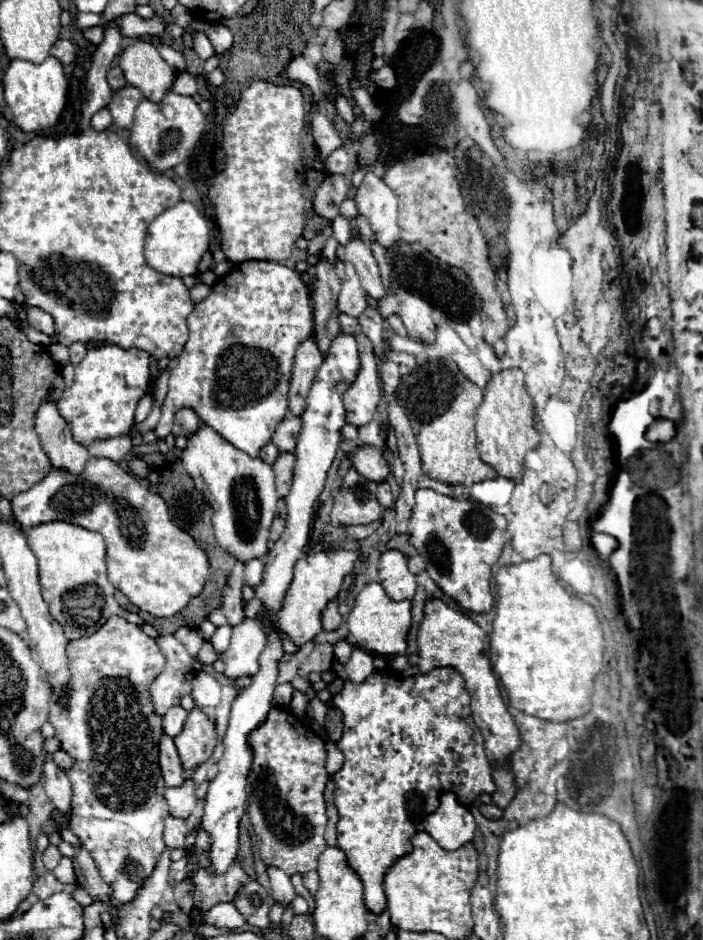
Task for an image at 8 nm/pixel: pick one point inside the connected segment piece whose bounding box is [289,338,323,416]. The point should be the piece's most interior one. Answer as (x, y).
(308, 359)

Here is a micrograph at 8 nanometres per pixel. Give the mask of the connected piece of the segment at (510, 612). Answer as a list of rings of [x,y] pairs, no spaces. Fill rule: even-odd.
[[[541,554],[529,562],[515,566],[501,566],[495,574],[497,588],[497,614],[489,642],[489,656],[493,670],[509,694],[509,704],[523,714],[537,716],[551,722],[567,722],[581,718],[591,710],[593,680],[603,666],[605,638],[601,620],[595,608],[579,596],[567,592],[551,570],[551,558]]]

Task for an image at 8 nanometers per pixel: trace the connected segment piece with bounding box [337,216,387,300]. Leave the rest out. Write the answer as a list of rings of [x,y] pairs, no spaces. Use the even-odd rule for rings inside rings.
[[[359,216],[359,236],[349,240],[349,244],[339,246],[337,248],[337,258],[339,260],[349,260],[355,266],[355,270],[361,278],[361,286],[367,290],[367,294],[375,300],[381,300],[381,298],[385,298],[387,290],[381,284],[377,262],[375,262],[375,258],[369,250],[371,240],[373,240],[371,226],[369,226],[367,218]]]

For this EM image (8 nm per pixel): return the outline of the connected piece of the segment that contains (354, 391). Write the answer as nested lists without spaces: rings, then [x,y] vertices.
[[[357,332],[355,338],[361,356],[361,368],[355,382],[349,386],[349,390],[345,390],[343,402],[345,420],[353,426],[363,426],[375,418],[377,404],[381,398],[381,380],[371,340],[363,332]]]

